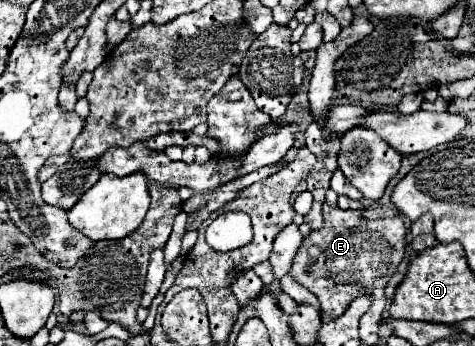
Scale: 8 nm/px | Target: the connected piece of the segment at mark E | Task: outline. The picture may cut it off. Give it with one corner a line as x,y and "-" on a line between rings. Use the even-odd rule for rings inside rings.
327,203
323,205
323,217
325,217
325,227
321,231
313,231
307,237
303,237
303,243
293,259
293,267
289,275
297,283
307,287
313,295
317,295
321,303
321,319
325,323
343,315
349,301
365,293
373,295
375,301
371,305
371,313
383,311
387,301
383,289
405,253
405,247
401,251
393,249
393,245
399,241
397,235
403,235
405,241
407,229
401,217
391,217
385,221
377,219
365,223
359,211
353,209
341,211
339,207
329,207

